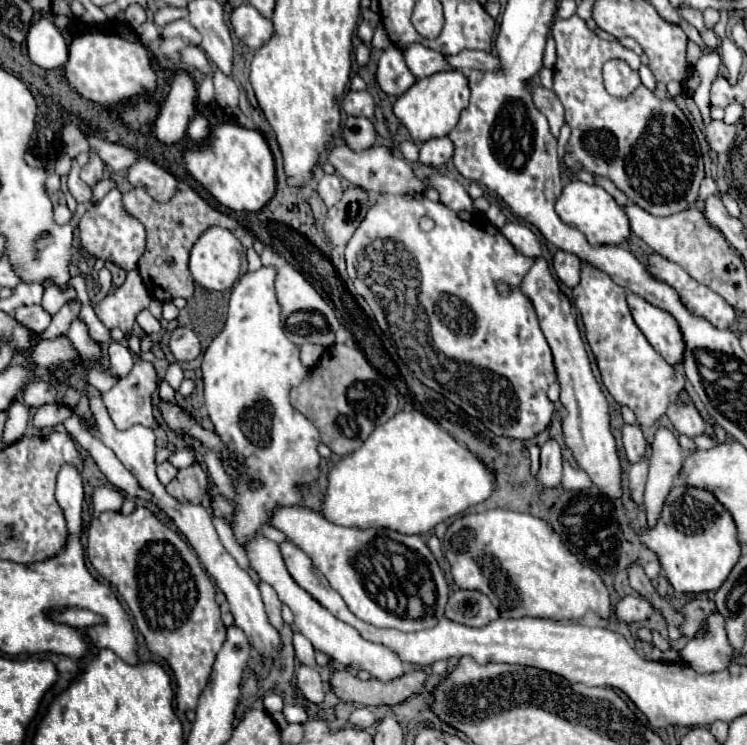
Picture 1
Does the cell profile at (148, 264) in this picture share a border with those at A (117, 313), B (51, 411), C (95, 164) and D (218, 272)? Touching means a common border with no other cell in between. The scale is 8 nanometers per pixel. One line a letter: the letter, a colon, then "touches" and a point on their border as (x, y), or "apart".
A: touches (144, 284)
B: apart
C: apart
D: touches (196, 241)

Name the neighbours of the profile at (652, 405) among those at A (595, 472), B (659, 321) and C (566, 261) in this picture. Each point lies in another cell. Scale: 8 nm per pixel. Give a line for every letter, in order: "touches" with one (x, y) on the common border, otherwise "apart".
A: touches (577, 317)
B: touches (644, 334)
C: touches (579, 276)

